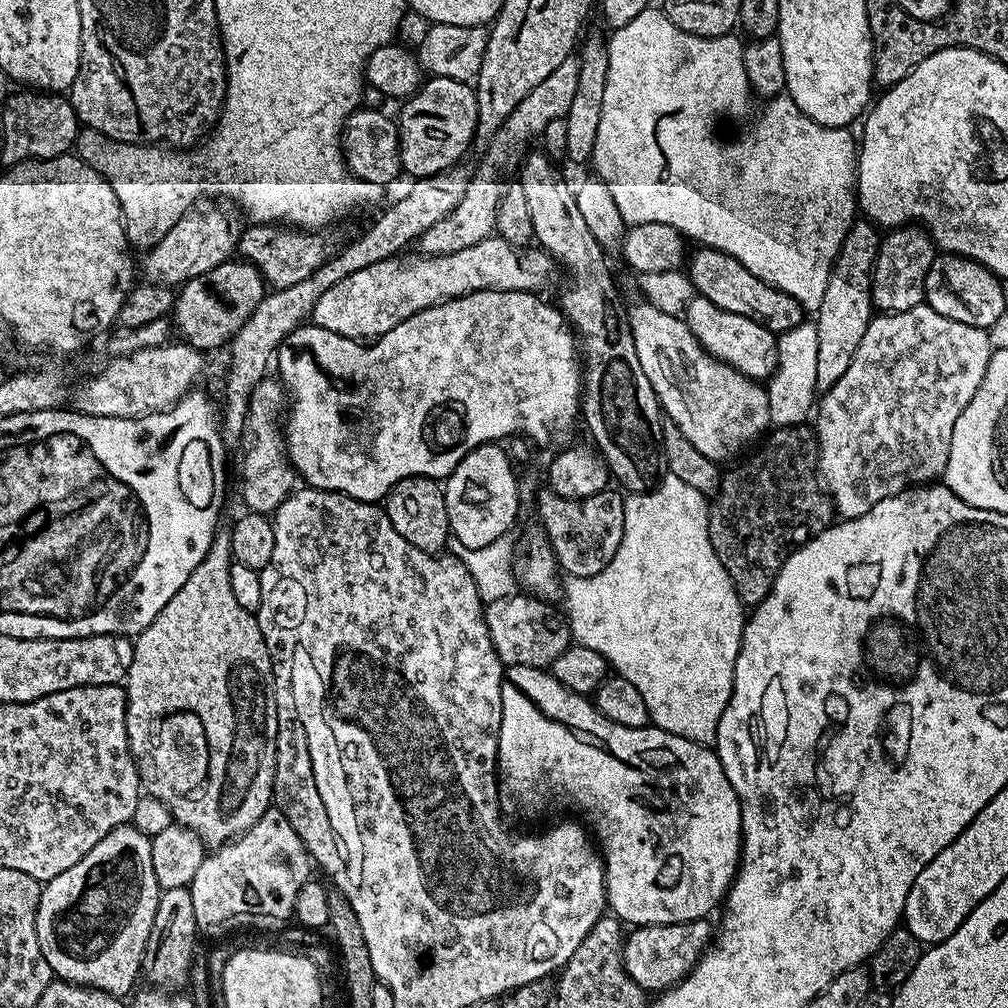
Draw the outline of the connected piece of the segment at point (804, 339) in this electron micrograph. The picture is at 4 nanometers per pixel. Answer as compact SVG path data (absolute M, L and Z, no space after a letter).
M805 322L779 333L774 359L774 371L766 384L771 423L776 426L805 423L818 400L818 330L815 323Z

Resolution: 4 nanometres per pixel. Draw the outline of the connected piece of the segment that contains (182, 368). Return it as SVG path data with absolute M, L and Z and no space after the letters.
M169 342L129 356L111 357L97 376L90 377L77 392L75 389L75 411L106 418L138 418L164 412L197 387L196 379L204 372L204 360L205 353L183 342Z

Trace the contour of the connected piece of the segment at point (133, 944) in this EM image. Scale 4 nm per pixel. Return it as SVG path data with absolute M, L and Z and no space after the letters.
M131 823L110 830L110 834L106 834L106 838L102 838L90 854L74 862L70 870L62 870L62 874L47 880L41 887L36 911L38 946L42 946L46 962L50 962L53 977L67 984L97 988L111 996L127 997L137 987L136 979L142 976L144 951L154 926L160 894L151 857L151 839L132 827Z

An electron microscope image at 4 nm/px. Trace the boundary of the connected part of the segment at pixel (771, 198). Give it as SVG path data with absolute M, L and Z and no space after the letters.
M652 6L647 11L638 14L633 21L627 22L626 26L615 29L607 37L606 43L608 46L608 69L606 70L606 94L602 98L602 122L598 122L598 138L594 142L594 154L592 155L590 164L591 167L596 167L595 175L604 180L606 186L610 188L610 192L614 196L615 205L618 206L618 211L628 226L634 224L645 224L646 222L662 222L674 226L674 230L678 230L680 235L687 238L689 241L697 240L697 245L705 248L716 248L720 252L730 254L730 258L734 258L738 262L742 262L742 266L746 266L746 270L750 270L750 274L754 274L754 278L762 278L762 282L766 282L770 286L774 286L778 290L782 290L786 294L790 294L796 301L798 301L805 310L815 310L819 308L822 302L822 294L826 294L828 283L832 277L832 268L836 264L836 257L840 254L840 248L844 245L845 238L848 237L848 231L851 230L854 221L858 216L858 205L856 203L856 194L854 185L856 182L856 158L858 155L858 140L854 135L852 137L853 129L847 128L827 128L818 122L814 122L806 114L797 112L796 103L791 100L786 94L773 96L767 101L768 104L760 112L760 117L756 120L756 125L752 128L752 133L744 140L744 132L740 127L743 126L744 120L736 113L732 112L732 84L747 85L746 70L744 69L744 44L742 40L736 37L736 34L729 34L726 36L695 36L689 32L678 30L678 26L674 26L674 22L670 22L670 18L659 7Z

